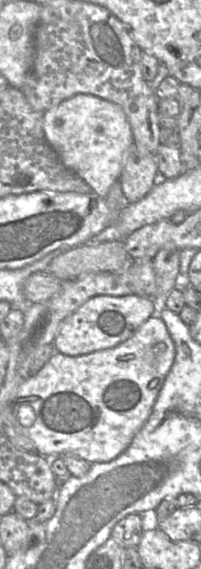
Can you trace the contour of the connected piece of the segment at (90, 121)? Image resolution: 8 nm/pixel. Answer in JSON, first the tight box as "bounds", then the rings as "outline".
{"bounds":[43,94,134,198],"outline":[[[77,94],[59,105],[47,110],[43,115],[43,132],[62,163],[86,182],[94,193],[105,198],[112,185],[119,182],[123,156],[134,142],[128,119],[117,104],[90,94]]]}

